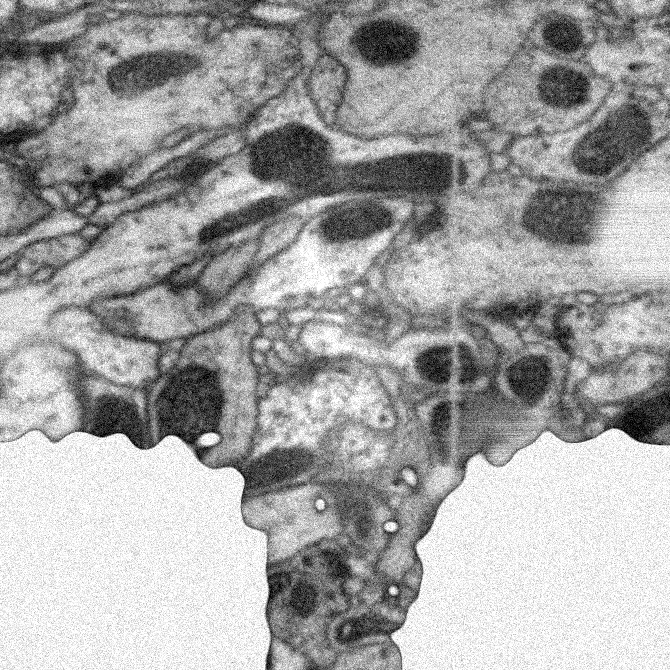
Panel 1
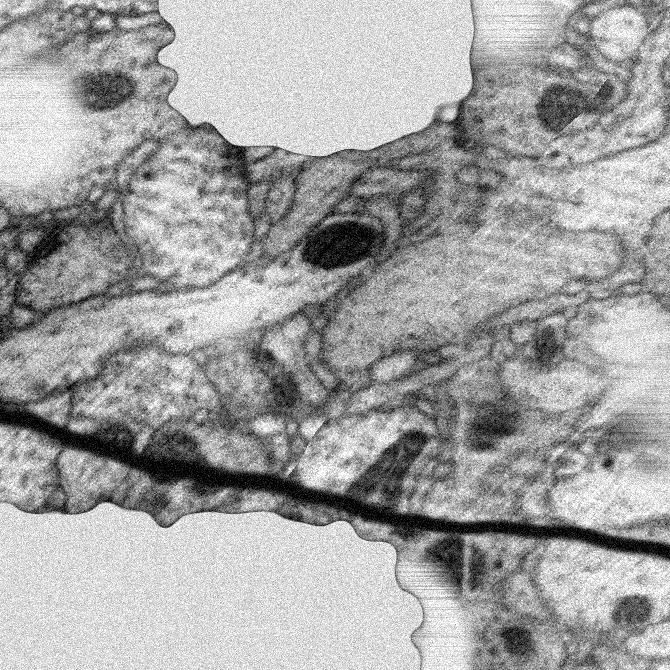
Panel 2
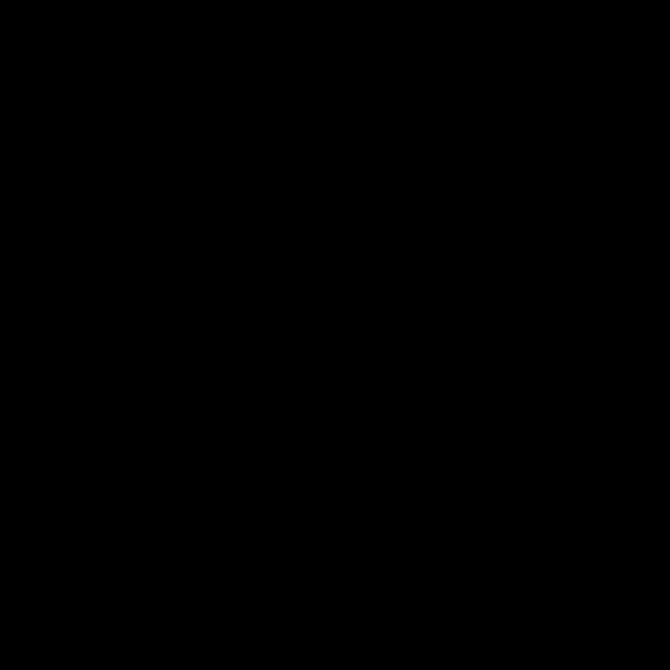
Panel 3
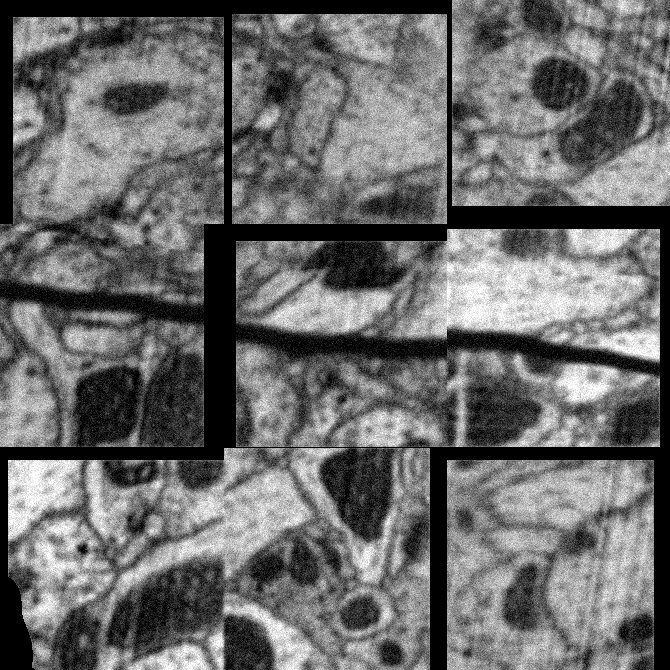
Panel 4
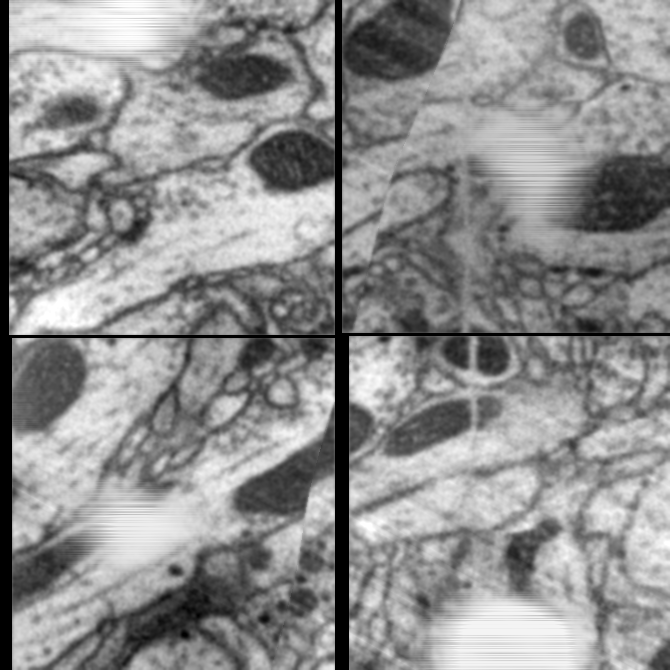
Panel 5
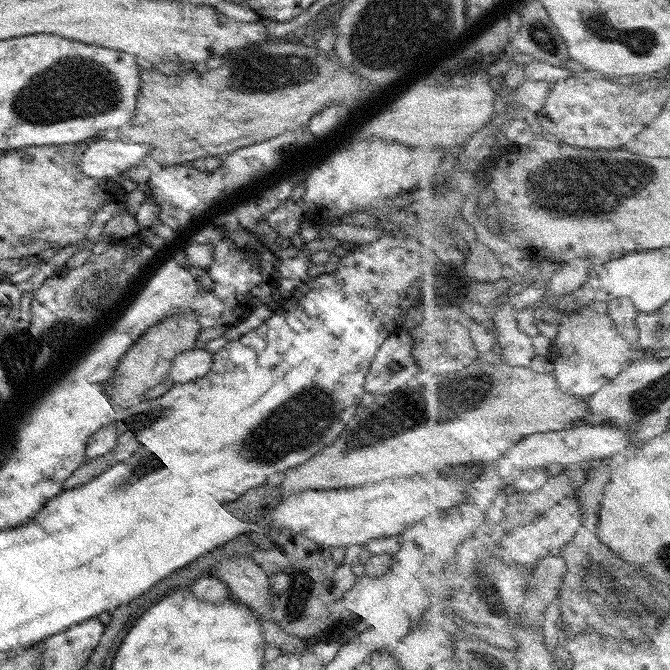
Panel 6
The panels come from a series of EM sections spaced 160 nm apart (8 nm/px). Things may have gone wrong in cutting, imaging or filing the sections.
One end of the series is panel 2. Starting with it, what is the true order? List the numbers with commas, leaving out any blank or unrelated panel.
2, 4, 1, 5, 6

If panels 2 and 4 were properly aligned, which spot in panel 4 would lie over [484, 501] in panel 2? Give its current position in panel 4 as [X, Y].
[477, 500]

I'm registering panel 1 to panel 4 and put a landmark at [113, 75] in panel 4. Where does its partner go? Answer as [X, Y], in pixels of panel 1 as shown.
[116, 50]

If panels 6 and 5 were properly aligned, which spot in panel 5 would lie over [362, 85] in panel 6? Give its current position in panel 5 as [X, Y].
[356, 86]

